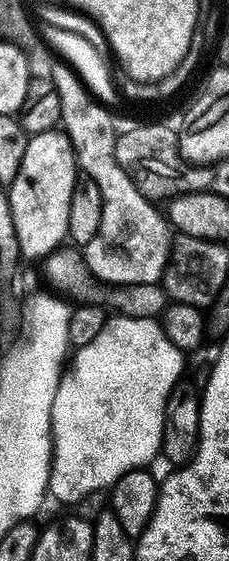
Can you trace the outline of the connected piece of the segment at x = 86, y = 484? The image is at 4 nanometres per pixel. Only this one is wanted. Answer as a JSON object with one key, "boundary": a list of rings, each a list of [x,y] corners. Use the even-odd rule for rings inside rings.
{"boundary":[[[120,314],[110,315],[103,330],[99,330],[99,334],[95,334],[87,346],[72,353],[57,387],[51,410],[53,462],[49,471],[48,495],[52,499],[54,496],[61,504],[77,504],[104,488],[105,491],[112,489],[113,484],[131,470],[148,469],[149,463],[158,459],[165,414],[174,395],[173,387],[185,368],[185,360],[186,353],[165,337],[160,319]]]}

